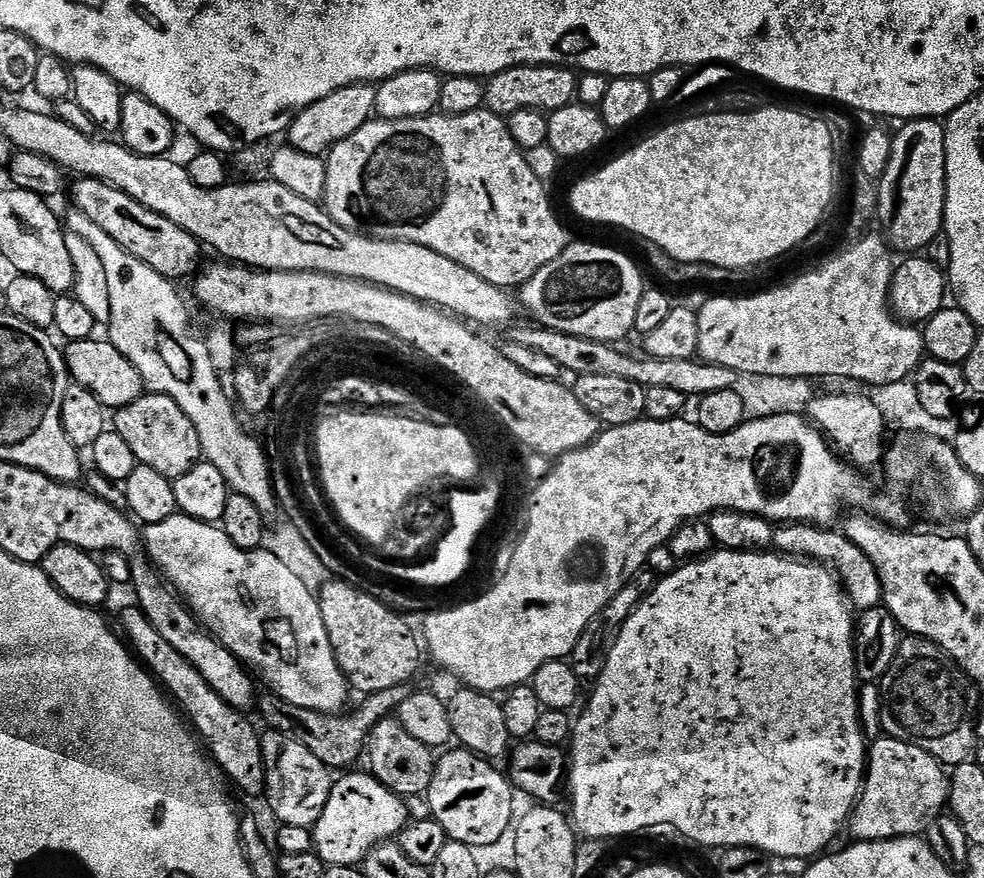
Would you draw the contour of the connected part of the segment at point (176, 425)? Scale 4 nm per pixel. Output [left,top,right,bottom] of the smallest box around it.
[114,392,202,481]

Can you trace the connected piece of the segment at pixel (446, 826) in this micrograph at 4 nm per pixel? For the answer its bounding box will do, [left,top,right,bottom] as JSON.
[426,746,517,850]

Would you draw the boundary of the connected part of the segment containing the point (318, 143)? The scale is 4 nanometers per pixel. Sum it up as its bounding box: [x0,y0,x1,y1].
[286,83,376,157]

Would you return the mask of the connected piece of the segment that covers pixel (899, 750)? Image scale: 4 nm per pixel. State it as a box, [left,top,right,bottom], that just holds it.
[850,735,950,841]

